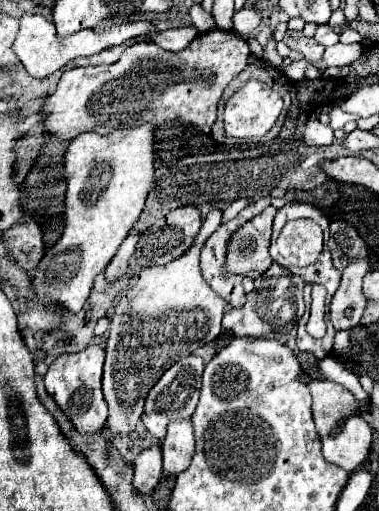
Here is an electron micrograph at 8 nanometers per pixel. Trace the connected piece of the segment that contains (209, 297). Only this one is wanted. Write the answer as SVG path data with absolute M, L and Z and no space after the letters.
M211 209L207 215L201 233L195 241L195 245L181 255L179 259L171 261L165 267L145 267L141 275L135 279L133 287L127 291L125 297L121 297L119 305L115 307L115 315L111 317L111 335L107 339L107 357L105 357L105 371L103 371L103 395L109 405L109 417L105 427L111 433L131 433L135 431L137 423L141 421L143 415L143 401L147 393L153 389L155 381L179 359L191 355L199 347L211 343L213 339L219 337L221 333L221 317L225 313L227 301L223 301L215 291L207 285L207 281L201 275L199 269L199 251L203 241L215 231L221 223L221 211Z

